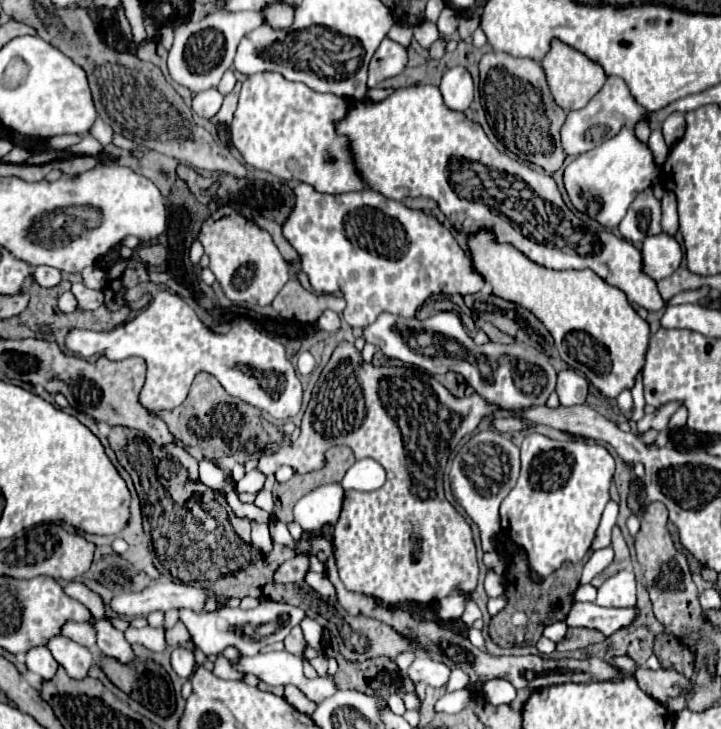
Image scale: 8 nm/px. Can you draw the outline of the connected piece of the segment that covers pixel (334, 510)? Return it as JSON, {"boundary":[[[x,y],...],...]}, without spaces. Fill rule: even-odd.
{"boundary":[[[338,483],[320,485],[304,495],[294,507],[294,521],[306,533],[318,533],[324,525],[338,521],[344,489]]]}

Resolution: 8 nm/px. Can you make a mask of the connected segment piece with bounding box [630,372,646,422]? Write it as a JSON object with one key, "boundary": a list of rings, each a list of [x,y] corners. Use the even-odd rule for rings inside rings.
{"boundary":[[[639,372],[637,375],[635,385],[630,391],[634,402],[632,420],[638,422],[645,415],[644,407],[646,405],[643,393],[642,372]]]}

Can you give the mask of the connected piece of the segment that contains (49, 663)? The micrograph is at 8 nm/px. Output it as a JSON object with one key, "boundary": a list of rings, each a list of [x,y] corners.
{"boundary":[[[32,647],[26,651],[26,667],[42,679],[52,679],[54,671],[58,669],[58,663],[46,647]]]}

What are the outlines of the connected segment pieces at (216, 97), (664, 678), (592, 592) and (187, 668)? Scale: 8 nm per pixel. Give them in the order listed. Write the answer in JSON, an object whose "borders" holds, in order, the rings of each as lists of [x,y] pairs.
{"borders":[[[[206,89],[206,91],[200,91],[200,93],[194,95],[194,99],[192,99],[192,109],[194,109],[200,117],[210,119],[210,117],[214,117],[214,115],[220,111],[222,99],[224,99],[224,97],[222,97],[216,89]]],[[[640,667],[636,671],[636,679],[638,679],[638,685],[642,687],[642,691],[646,691],[650,697],[654,697],[660,703],[666,703],[666,699],[680,695],[680,691],[692,691],[694,689],[692,681],[686,681],[674,669],[652,671],[652,669]]],[[[582,585],[574,591],[574,601],[594,601],[596,599],[596,587]]],[[[176,647],[174,653],[172,653],[172,667],[180,677],[188,679],[196,669],[194,653],[190,649],[186,649],[186,647]]]]}

